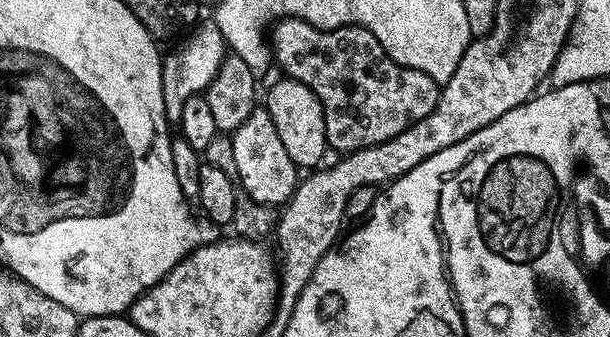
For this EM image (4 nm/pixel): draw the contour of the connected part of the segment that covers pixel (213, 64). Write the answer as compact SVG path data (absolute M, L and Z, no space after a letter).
M212 18L199 21L172 51L163 55L161 68L161 94L164 95L165 120L172 128L178 127L181 111L188 98L203 93L220 68L228 49L220 28Z

